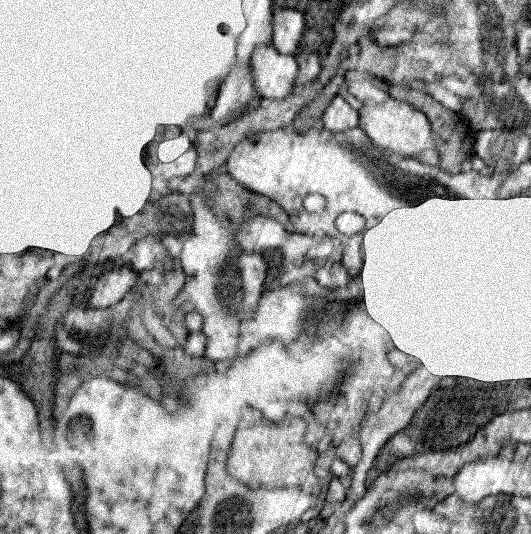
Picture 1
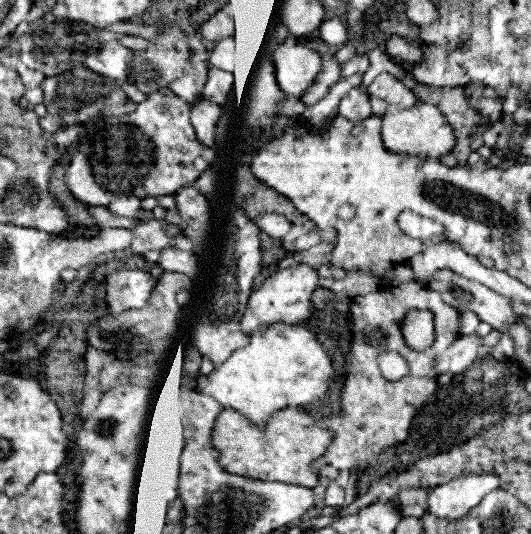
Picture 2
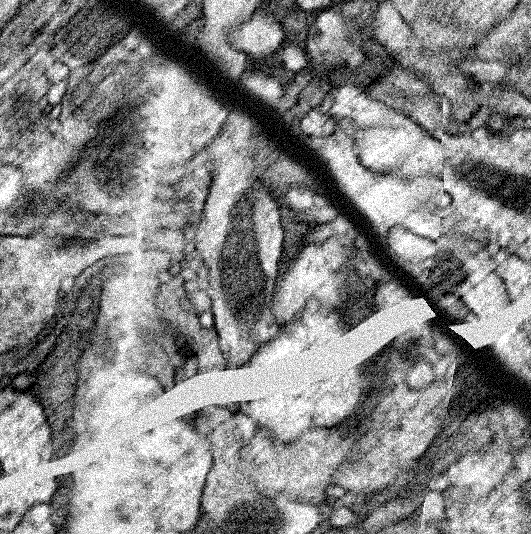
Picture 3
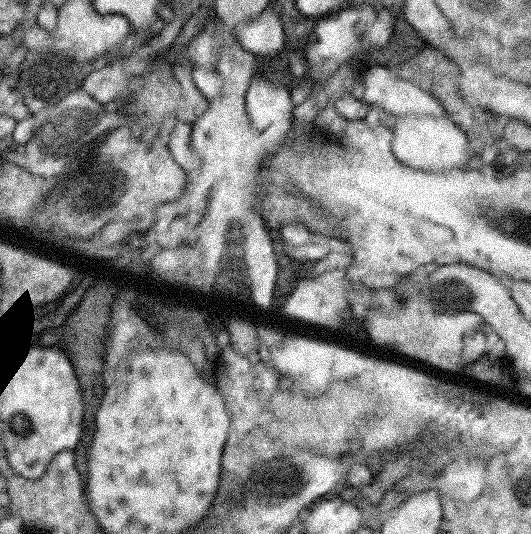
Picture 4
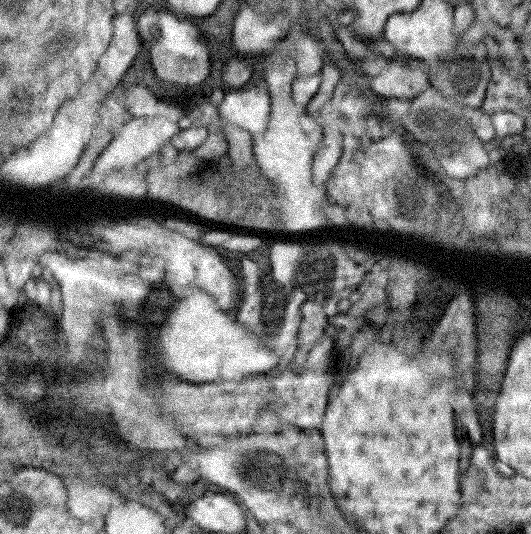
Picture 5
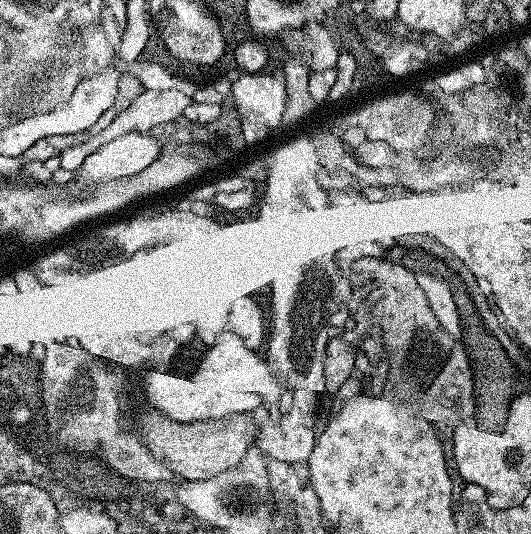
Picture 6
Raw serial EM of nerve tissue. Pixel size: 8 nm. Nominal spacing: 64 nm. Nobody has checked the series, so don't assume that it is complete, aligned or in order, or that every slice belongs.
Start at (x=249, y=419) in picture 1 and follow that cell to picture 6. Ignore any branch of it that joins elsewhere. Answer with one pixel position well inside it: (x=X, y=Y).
(x=197, y=451)

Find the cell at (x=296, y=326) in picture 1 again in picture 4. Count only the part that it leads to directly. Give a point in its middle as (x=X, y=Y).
(x=314, y=304)

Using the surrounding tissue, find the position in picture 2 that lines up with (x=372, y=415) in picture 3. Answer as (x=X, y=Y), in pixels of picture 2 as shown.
(x=353, y=399)

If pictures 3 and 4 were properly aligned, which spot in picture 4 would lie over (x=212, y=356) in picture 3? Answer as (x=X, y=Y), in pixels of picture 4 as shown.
(x=245, y=331)

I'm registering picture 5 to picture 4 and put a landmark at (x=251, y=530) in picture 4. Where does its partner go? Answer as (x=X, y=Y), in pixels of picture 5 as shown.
(x=295, y=527)

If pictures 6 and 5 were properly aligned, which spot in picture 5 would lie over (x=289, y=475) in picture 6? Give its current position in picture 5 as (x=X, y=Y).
(x=301, y=441)

